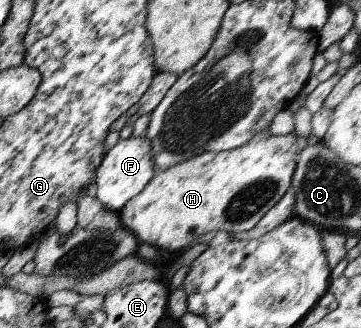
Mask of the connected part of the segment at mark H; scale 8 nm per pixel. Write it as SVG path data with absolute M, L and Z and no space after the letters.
M269 130L255 133L245 144L228 151L207 151L185 162L155 173L143 190L129 199L120 210L121 226L127 228L139 244L151 244L161 250L181 251L207 233L251 230L283 198L292 183L297 160L297 139L293 132L272 135Z

